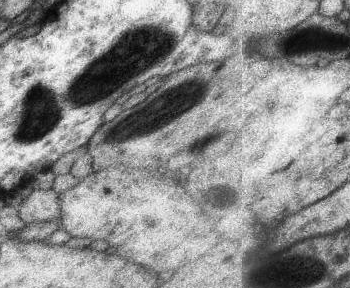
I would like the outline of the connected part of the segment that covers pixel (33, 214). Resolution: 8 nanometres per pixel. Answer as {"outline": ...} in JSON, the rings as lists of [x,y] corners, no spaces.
{"outline":[[[33,190],[18,208],[20,219],[30,222],[58,221],[61,219],[60,197],[52,190]]]}

